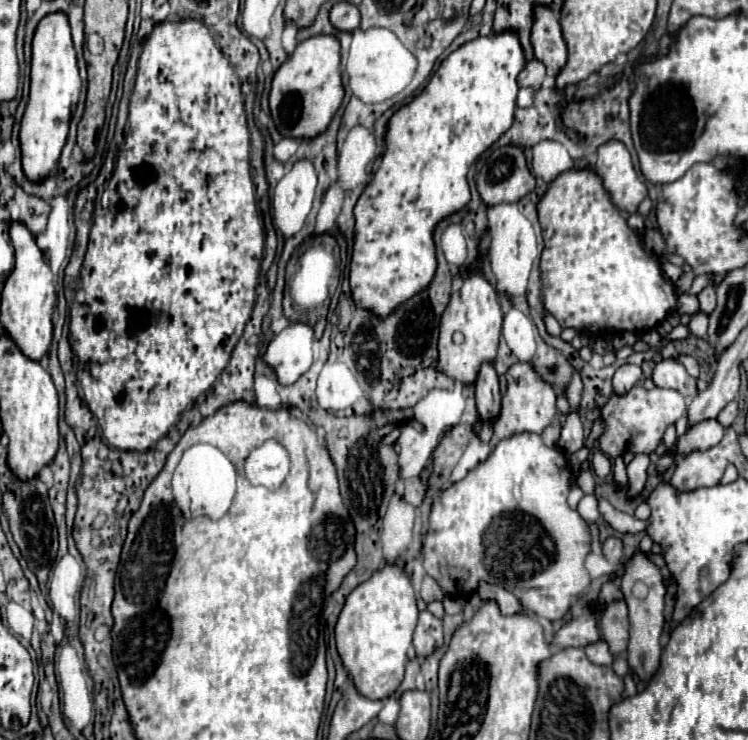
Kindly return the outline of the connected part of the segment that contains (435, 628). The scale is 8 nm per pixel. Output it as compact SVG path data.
M423 610L417 620L417 628L413 634L413 646L417 656L429 656L435 648L443 644L443 628L441 620L435 618L429 610Z

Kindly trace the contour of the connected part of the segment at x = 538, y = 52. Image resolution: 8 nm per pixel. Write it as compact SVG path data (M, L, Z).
M541 10L537 22L533 22L533 52L539 62L545 64L547 76L555 78L567 62L567 44L561 34L559 14L553 10Z

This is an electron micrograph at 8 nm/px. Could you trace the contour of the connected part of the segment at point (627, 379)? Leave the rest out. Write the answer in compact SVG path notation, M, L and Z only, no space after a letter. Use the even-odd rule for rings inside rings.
M623 364L615 376L613 376L613 390L615 394L625 394L639 378L641 378L643 370L641 366L635 366L635 364Z

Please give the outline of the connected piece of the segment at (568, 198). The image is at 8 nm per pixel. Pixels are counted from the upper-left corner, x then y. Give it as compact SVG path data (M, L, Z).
M571 168L563 174L559 174L551 184L549 190L541 196L541 200L537 202L537 212L539 212L539 224L543 230L543 240L545 240L545 248L543 248L543 256L541 256L541 284L543 284L543 306L547 312L551 312L557 322L561 324L561 328L573 328L577 332L589 332L589 334L601 334L603 330L611 330L611 332L639 332L639 330L649 330L655 328L657 324L661 324L665 320L665 316L677 306L677 292L675 286L669 278L663 276L661 270L661 262L643 248L641 238L637 232L633 232L627 226L627 220L621 218L619 208L613 204L611 194L605 190L601 176L595 172L595 168Z

